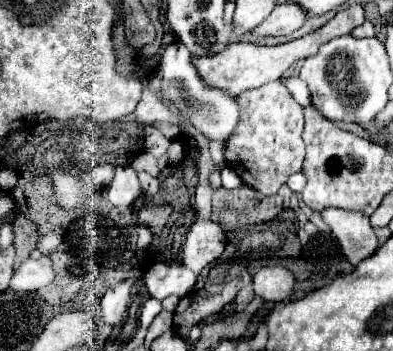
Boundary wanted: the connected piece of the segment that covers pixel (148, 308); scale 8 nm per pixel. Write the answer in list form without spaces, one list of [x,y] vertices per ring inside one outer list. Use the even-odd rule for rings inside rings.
[[[149,298],[149,300],[143,304],[143,308],[141,308],[141,318],[139,318],[141,330],[149,328],[149,324],[153,322],[153,318],[155,318],[159,312],[161,312],[161,302],[155,300],[155,298]]]

